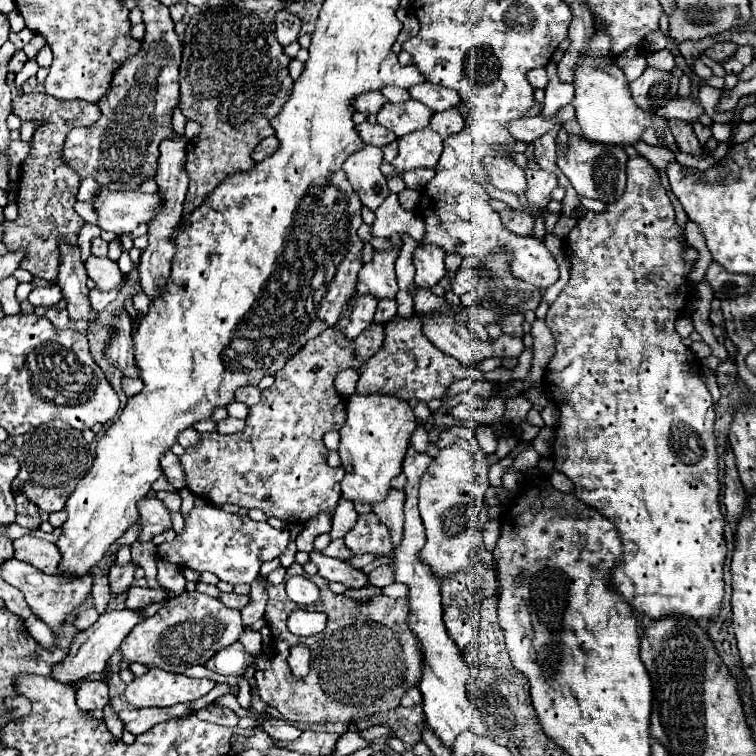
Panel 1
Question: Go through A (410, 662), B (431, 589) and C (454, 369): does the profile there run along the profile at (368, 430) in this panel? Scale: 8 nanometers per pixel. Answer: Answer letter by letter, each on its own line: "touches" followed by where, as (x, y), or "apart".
A: apart
B: touches (404, 458)
C: touches (383, 394)

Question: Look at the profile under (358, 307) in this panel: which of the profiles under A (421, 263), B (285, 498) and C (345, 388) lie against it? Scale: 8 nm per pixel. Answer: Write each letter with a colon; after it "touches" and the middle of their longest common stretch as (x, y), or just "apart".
A: apart
B: touches (357, 335)
C: apart

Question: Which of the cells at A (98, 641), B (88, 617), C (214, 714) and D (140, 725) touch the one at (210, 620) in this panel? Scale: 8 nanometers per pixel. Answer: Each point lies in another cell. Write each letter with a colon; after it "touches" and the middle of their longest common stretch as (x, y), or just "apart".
A: touches (130, 631)
B: apart
C: apart
D: apart

